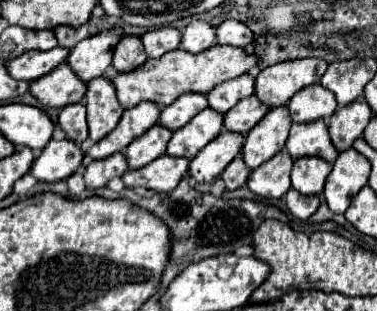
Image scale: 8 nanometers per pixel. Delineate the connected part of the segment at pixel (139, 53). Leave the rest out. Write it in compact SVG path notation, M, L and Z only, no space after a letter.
M125 35L113 53L113 67L119 73L129 73L141 67L147 61L145 49L141 45L141 39L135 35Z

